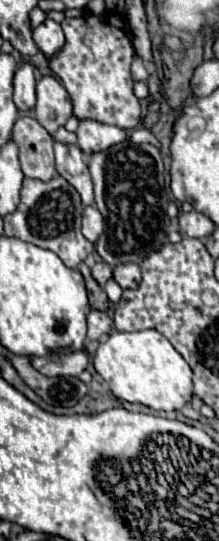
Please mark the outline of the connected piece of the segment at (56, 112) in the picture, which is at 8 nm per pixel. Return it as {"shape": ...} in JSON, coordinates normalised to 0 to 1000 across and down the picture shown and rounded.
{"shape":[[[196,140],[169,152],[169,192],[160,192],[160,222],[242,248],[269,233],[306,226],[333,211],[324,181],[297,159],[251,140]]]}

